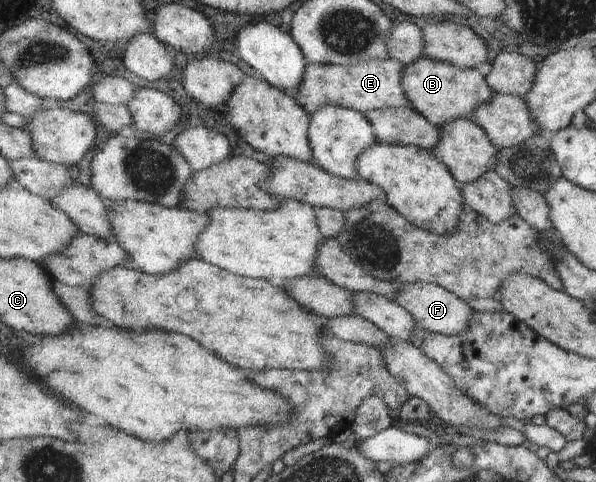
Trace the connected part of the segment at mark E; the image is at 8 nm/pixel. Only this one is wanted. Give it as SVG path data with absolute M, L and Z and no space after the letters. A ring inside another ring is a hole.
M391 56L352 67L308 62L305 82L300 84L294 96L310 115L325 105L345 107L362 113L375 109L412 108L403 86L405 67L401 61Z

